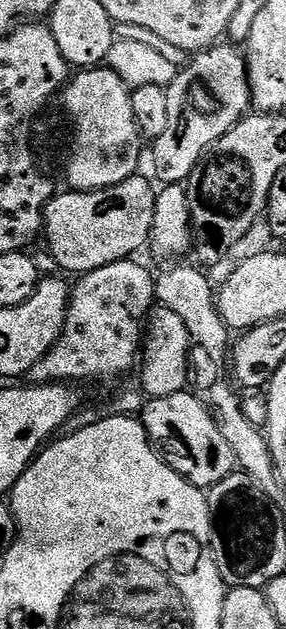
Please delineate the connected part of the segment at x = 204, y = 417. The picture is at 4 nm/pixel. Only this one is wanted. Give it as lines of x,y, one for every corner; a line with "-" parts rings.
184,390
173,396
150,398
146,403
145,412
139,415
140,421
157,454
168,467
175,469
175,473
202,489
211,488
234,474
237,467
235,453
231,453
231,445
227,445
213,415
196,394

